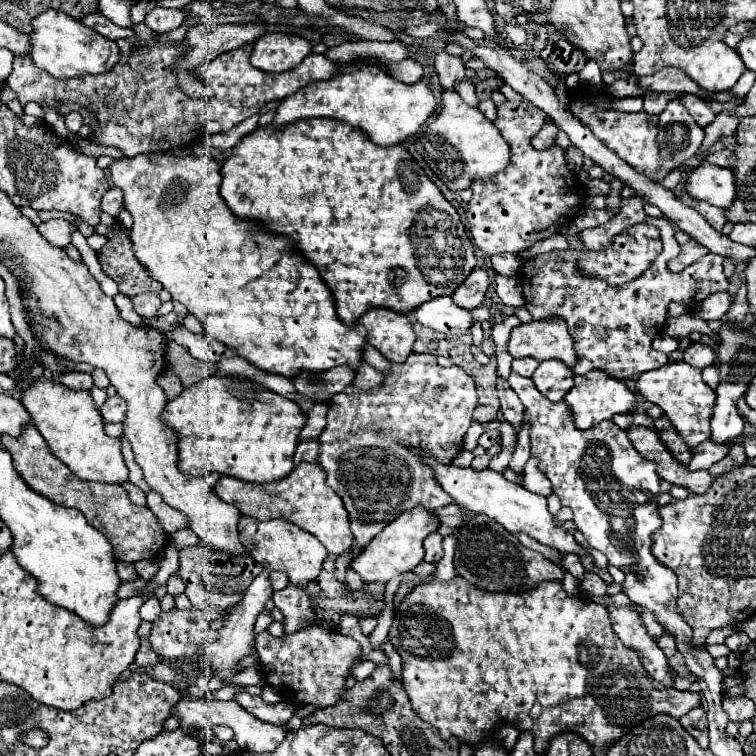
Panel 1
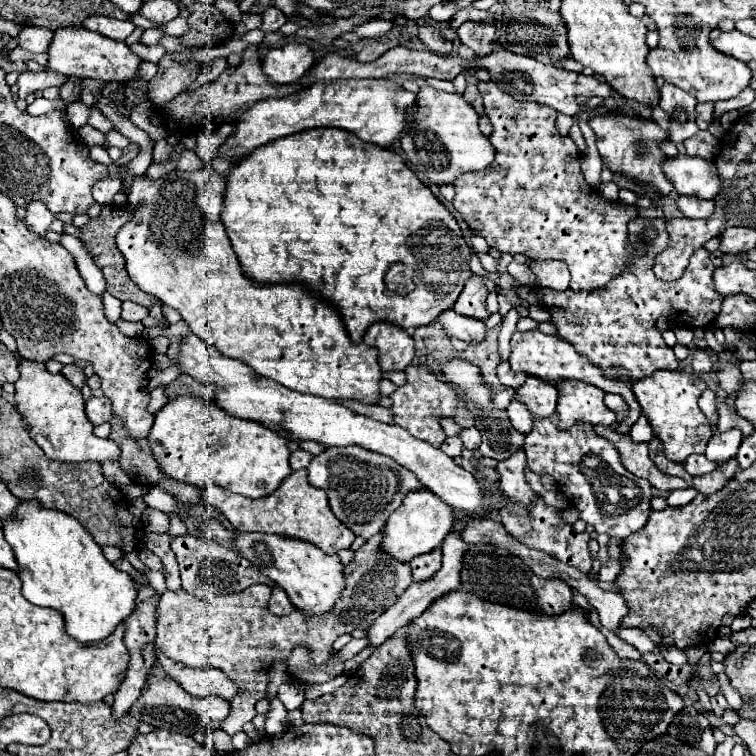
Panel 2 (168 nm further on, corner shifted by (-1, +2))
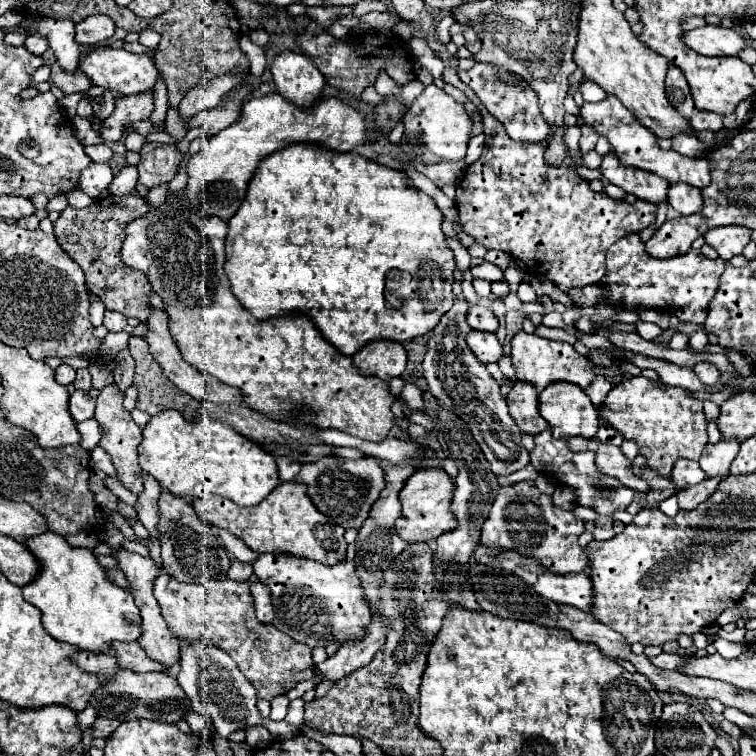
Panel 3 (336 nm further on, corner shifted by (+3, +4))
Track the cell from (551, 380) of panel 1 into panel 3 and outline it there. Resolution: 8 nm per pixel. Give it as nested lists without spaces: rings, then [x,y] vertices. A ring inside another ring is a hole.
[[[517,382],[511,392],[507,394],[507,404],[509,404],[509,414],[519,426],[523,434],[537,436],[547,428],[547,422],[541,420],[539,410],[537,410],[537,390],[535,386],[529,386],[525,382]]]

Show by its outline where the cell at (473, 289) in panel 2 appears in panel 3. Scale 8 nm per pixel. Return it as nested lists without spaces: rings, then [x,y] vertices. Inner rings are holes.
[[[471,306],[469,308],[467,324],[473,330],[481,330],[481,332],[497,332],[497,328],[499,328],[497,316],[493,312],[489,312],[487,308],[481,308],[481,306]]]

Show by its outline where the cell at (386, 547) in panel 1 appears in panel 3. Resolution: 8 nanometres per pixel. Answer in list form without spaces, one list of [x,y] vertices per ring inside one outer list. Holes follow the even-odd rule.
[[[419,468],[411,474],[411,478],[405,482],[403,490],[399,492],[399,500],[403,504],[401,516],[395,522],[395,530],[405,542],[435,542],[441,534],[453,530],[457,526],[457,518],[451,510],[451,500],[453,500],[455,484],[453,480],[445,474],[445,470],[439,468]]]

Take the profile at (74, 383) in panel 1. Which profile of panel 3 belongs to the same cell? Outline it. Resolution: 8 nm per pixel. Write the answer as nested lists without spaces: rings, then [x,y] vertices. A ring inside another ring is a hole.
[[[61,364],[61,366],[55,370],[55,380],[57,380],[59,384],[67,386],[67,384],[71,384],[71,382],[75,380],[75,370],[73,370],[71,366],[67,366],[67,364]]]

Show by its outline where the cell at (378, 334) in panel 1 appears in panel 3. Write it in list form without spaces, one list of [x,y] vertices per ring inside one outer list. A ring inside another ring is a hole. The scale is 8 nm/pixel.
[[[375,340],[353,354],[353,364],[363,376],[377,376],[389,382],[401,376],[407,364],[407,352],[401,344],[391,340]]]

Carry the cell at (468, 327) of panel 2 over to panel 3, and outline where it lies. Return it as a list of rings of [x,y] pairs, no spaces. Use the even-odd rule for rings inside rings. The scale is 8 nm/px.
[[[473,330],[467,338],[469,348],[473,350],[473,354],[483,362],[483,364],[491,364],[491,362],[499,362],[499,358],[505,354],[503,352],[503,344],[497,340],[495,334],[481,334],[477,330]]]

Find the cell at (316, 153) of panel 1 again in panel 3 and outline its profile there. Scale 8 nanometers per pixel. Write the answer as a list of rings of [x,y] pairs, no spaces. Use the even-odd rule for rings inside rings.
[[[293,144],[261,160],[247,196],[229,220],[227,232],[227,264],[225,272],[237,300],[257,318],[269,320],[285,314],[303,314],[313,320],[321,336],[333,344],[341,354],[353,356],[373,340],[407,342],[431,332],[441,314],[415,316],[415,328],[397,326],[405,312],[395,312],[387,306],[383,296],[383,282],[389,270],[397,268],[409,272],[421,282],[425,292],[451,292],[455,258],[445,242],[441,230],[443,214],[433,198],[421,190],[411,188],[405,172],[391,170],[359,154],[337,154],[315,144]]]

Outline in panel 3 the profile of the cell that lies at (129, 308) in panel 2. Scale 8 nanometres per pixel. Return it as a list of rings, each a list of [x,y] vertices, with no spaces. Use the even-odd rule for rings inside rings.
[[[105,312],[105,320],[103,320],[103,326],[109,330],[109,332],[121,332],[125,326],[127,326],[127,318],[123,314],[117,314],[117,312]]]

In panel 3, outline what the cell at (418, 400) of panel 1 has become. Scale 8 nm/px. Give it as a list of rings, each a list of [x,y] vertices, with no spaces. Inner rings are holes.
[[[339,456],[323,458],[315,464],[301,466],[299,474],[293,482],[301,482],[307,486],[307,496],[317,506],[319,512],[329,516],[335,524],[343,528],[361,528],[361,522],[367,518],[369,506],[377,500],[381,488],[385,488],[385,480],[381,468],[377,466],[377,458],[361,458],[361,460],[347,460]]]

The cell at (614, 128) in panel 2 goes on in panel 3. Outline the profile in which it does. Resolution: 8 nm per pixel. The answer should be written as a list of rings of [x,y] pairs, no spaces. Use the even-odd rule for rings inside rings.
[[[607,154],[601,164],[601,174],[615,186],[623,188],[627,194],[637,196],[645,202],[665,202],[665,194],[669,188],[669,182],[661,176],[649,174],[645,170],[637,168],[625,168],[617,162],[615,154]]]

